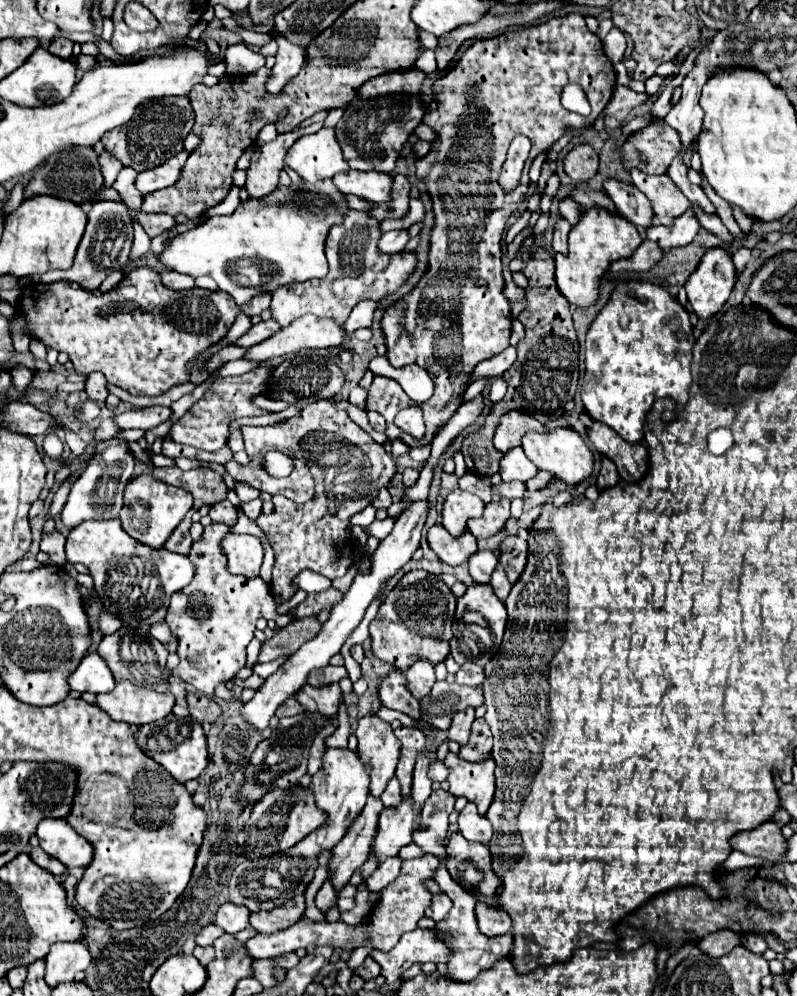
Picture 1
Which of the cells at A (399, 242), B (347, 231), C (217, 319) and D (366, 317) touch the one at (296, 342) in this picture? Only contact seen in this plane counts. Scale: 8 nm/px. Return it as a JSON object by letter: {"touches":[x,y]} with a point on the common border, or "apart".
{"A":"apart","B":{"touches":[314,315]},"C":"apart","D":{"touches":[345,330]}}

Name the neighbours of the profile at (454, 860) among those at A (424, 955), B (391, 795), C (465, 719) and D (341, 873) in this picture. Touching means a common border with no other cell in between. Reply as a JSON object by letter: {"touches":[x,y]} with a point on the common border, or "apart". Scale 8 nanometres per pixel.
{"A":"apart","B":"apart","C":"apart","D":"apart"}

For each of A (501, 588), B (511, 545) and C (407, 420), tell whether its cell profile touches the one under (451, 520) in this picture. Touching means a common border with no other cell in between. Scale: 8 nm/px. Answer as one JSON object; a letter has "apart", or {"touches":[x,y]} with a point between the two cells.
{"A":"apart","B":"apart","C":"apart"}

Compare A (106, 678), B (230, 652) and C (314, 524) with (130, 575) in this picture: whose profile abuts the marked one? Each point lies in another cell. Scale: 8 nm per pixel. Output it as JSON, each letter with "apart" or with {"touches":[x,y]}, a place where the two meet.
{"A":"apart","B":{"touches":[181,588]},"C":"apart"}

